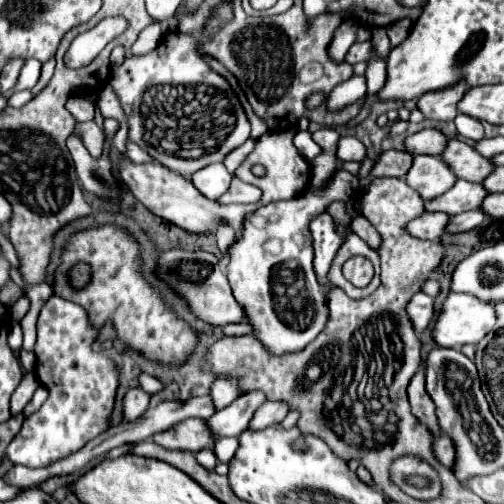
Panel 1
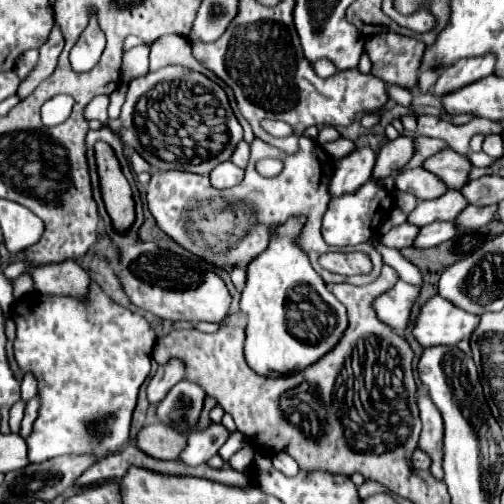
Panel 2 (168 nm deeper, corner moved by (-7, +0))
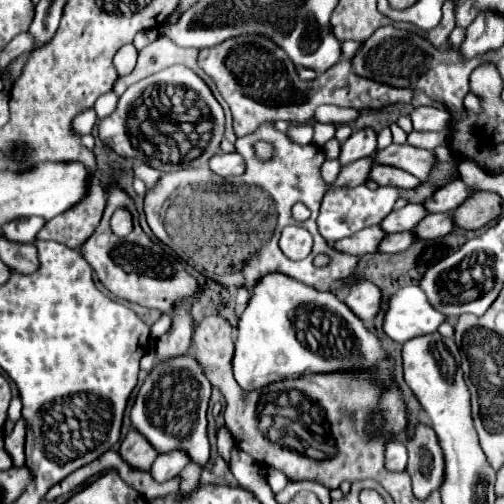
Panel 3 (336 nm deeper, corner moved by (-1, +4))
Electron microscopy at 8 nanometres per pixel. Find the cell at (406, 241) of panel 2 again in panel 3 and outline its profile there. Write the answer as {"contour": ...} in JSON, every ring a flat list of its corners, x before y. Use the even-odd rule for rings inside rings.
{"contour":[[369,226,369,228,363,228,361,232,353,234,351,238,345,238,345,240,339,240,337,244,333,244,337,250,341,252,347,252,347,254,369,254,369,252,377,252,381,240,385,238,385,230,381,226]]}

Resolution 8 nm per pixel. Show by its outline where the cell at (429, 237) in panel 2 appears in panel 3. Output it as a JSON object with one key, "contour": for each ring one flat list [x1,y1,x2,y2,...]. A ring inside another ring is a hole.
{"contour":[[413,230,387,234,387,236,385,236,385,240,381,242,379,252,387,252,387,254,397,254,397,252,403,252,403,250,405,250,405,248,409,248,415,240,417,240,417,236,415,236,415,232,413,232]]}

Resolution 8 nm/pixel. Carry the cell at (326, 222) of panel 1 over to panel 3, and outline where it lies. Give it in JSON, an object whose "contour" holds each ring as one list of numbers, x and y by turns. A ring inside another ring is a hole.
{"contour":[[425,182,415,190,405,190,405,188,395,188,395,186,379,186,377,190,369,190,365,184,355,186,355,188,335,188,333,186,325,192,323,202,321,202,321,214,317,218,319,232,327,242,333,244,333,242,343,240,347,236,353,236,355,232,359,232,367,226,379,224,393,210,393,204,399,198,403,198,407,202,423,202,429,196,433,196,439,188,441,186,435,184,435,182]]}

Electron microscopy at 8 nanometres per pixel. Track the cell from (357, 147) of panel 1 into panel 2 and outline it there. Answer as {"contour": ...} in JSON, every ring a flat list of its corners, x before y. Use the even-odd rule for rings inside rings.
{"contour":[[339,138,339,140,335,140,335,142,323,144,323,148,325,148,333,158,343,158,343,156,347,156,349,152,353,152,355,144,353,144,351,140,347,140,347,138]]}

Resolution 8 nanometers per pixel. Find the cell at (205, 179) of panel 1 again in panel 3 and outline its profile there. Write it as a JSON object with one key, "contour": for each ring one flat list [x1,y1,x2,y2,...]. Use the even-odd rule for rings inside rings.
{"contour":[[219,152,211,158,211,170,223,178,237,176,237,174,245,172,245,162,243,162,241,154,237,154,237,152,231,152,231,154]]}

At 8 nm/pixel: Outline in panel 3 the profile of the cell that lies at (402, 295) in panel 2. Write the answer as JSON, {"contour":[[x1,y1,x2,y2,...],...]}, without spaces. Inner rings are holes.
{"contour":[[359,282,353,288,349,288,349,294,345,298,345,304,361,318,361,320,373,320,383,302,383,292,373,282]]}

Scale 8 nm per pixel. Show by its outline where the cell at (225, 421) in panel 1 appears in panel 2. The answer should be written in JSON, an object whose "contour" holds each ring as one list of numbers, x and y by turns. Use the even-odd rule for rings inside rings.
{"contour":[[211,424,203,432,195,430,189,434,187,444,177,460,187,466,199,466,199,464,207,462,211,456,215,456,227,438,229,438,229,434,223,424]]}

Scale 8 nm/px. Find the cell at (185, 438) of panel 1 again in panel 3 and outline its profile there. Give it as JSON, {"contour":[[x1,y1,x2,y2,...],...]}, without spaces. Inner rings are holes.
{"contour":[[131,430,123,438,119,454,123,456,127,464,131,464,133,468,141,468,141,470,149,470,153,466,153,460,159,456,157,450,149,444,149,440,135,430]]}

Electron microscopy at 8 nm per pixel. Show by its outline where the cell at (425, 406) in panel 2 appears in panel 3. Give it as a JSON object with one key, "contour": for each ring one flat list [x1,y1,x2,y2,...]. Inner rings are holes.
{"contour":[[423,422,415,424,415,434,405,442,409,452,407,472,413,478,413,494,427,498,429,492,437,490,443,480,443,452,439,448,435,432]]}

